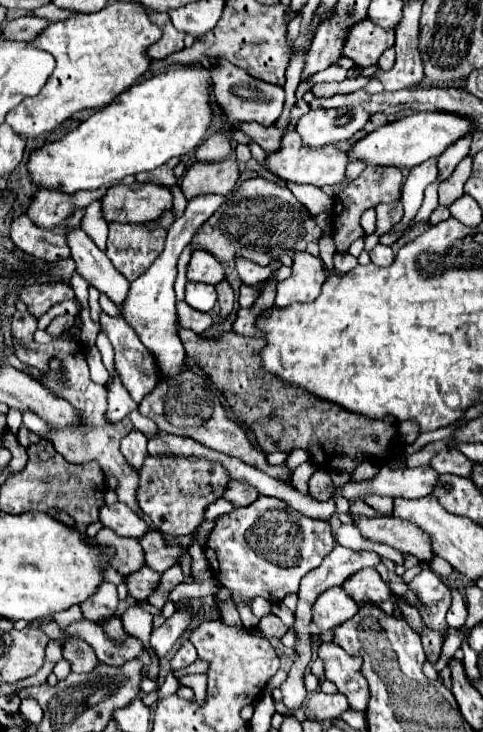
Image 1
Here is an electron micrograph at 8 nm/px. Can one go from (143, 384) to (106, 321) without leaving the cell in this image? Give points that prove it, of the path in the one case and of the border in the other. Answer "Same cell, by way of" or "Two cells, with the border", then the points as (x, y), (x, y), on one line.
Same cell, by way of (128, 371)

